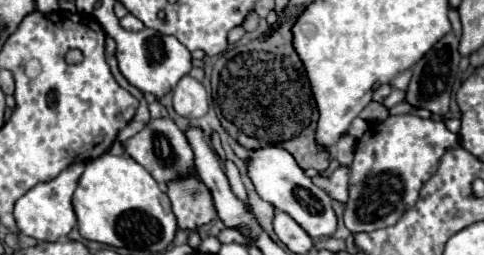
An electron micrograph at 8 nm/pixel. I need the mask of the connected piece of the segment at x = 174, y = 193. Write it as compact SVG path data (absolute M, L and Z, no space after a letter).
M189 177L185 181L171 181L167 185L167 195L181 229L193 231L201 225L207 225L217 215L211 193L201 179Z

